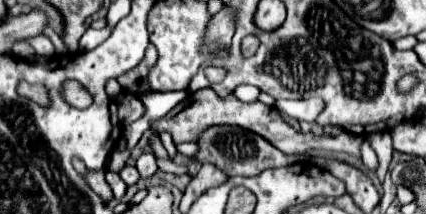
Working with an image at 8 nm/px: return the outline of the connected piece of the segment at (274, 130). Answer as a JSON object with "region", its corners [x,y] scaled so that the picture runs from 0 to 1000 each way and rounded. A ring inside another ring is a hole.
{"region":[[[477,411],[462,421],[453,439],[444,439],[434,467],[425,467],[406,514],[397,514],[383,551],[354,570],[354,598],[364,617],[392,617],[401,626],[411,673],[425,664],[453,664],[462,654],[462,636],[500,589],[500,579],[542,579],[542,589],[566,589],[580,598],[589,617],[603,617],[608,636],[617,636],[622,654],[631,654],[646,692],[655,692],[669,720],[721,720],[725,701],[768,701],[768,710],[819,710],[829,729],[843,729],[843,673],[847,673],[847,636],[824,626],[824,617],[800,617],[796,636],[744,636],[744,626],[711,626],[697,617],[688,589],[678,589],[660,533],[650,523],[650,505],[641,495],[622,495],[613,477],[566,477],[552,439],[538,439],[528,458],[514,458],[495,411]]]}

